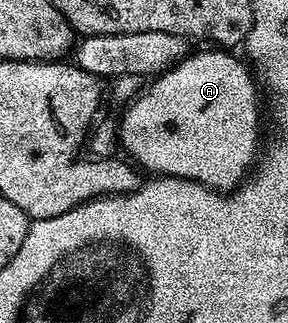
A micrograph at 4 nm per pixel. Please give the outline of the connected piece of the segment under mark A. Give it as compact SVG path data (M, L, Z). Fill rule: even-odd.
M224 48L208 49L212 50L185 54L169 70L155 75L140 93L128 102L124 110L125 114L120 114L118 118L118 146L121 151L125 150L129 154L127 157L141 171L149 170L149 175L185 178L201 182L211 190L231 192L249 177L250 171L257 165L258 155L262 150L262 145L260 146L261 87L249 63L243 57L235 58L232 55L235 53Z

